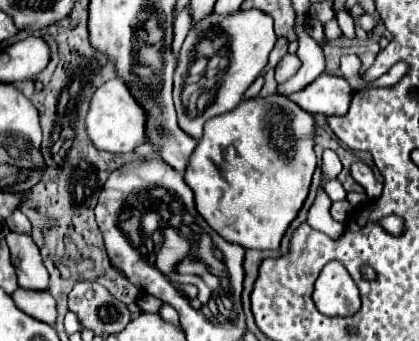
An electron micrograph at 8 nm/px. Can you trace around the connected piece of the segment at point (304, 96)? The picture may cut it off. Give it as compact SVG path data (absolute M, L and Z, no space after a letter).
M322 73L306 89L290 95L288 99L308 113L344 115L348 111L353 90L345 79Z

